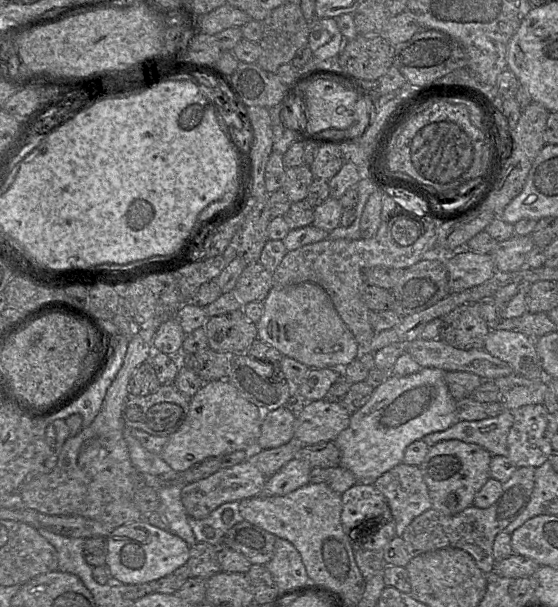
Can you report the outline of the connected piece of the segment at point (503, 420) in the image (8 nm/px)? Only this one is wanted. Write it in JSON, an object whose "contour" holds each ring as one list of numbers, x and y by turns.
{"contour":[[507,410,497,417,458,421,445,431,428,434,422,440,429,448,441,441,459,440,479,445,492,456,508,457,507,438,513,422,512,411]]}

